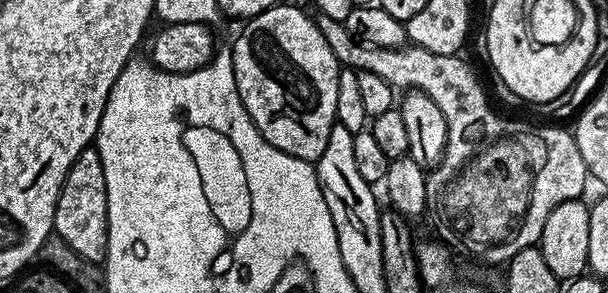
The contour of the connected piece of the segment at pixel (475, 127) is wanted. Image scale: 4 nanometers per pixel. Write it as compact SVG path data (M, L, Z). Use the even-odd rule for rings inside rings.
M329 16L315 17L318 30L330 42L334 58L345 68L355 68L357 72L378 74L393 90L415 90L425 92L442 110L446 118L446 150L440 163L427 173L426 182L426 216L432 219L441 241L449 249L461 248L469 252L476 260L485 260L488 264L507 265L518 254L518 250L535 248L539 245L542 226L550 218L554 206L562 206L567 200L581 199L584 187L590 184L588 167L578 150L576 137L564 128L539 128L536 124L523 124L520 120L507 120L499 116L488 105L488 96L480 85L472 68L459 55L430 54L415 46L383 48L361 44L354 34L350 34L347 23Z

